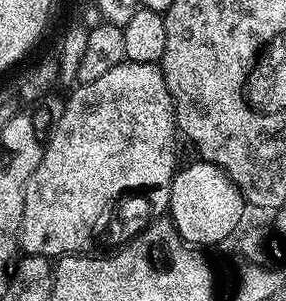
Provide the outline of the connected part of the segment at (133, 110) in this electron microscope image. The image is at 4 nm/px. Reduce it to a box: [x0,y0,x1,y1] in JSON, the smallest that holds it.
[18,60,176,259]

